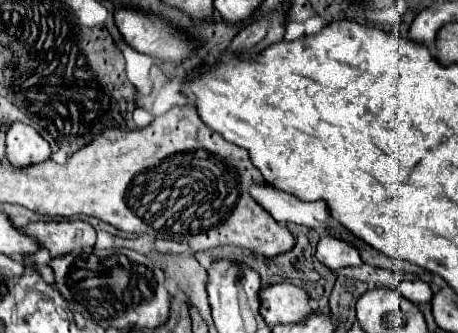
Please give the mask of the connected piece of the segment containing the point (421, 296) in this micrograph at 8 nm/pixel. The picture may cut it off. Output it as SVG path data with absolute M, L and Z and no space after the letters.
M412 280L412 282L400 282L398 290L402 292L404 298L412 300L414 304L426 304L432 300L432 290L426 282L422 280Z

